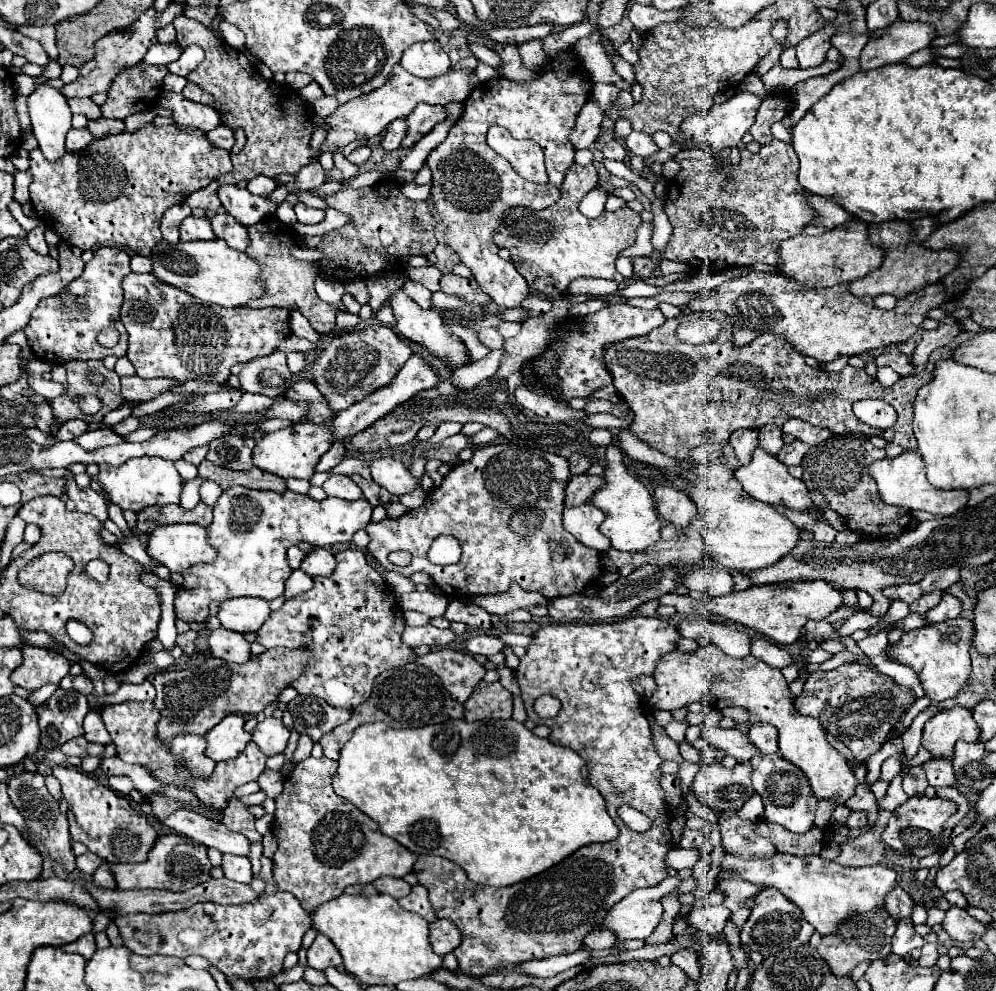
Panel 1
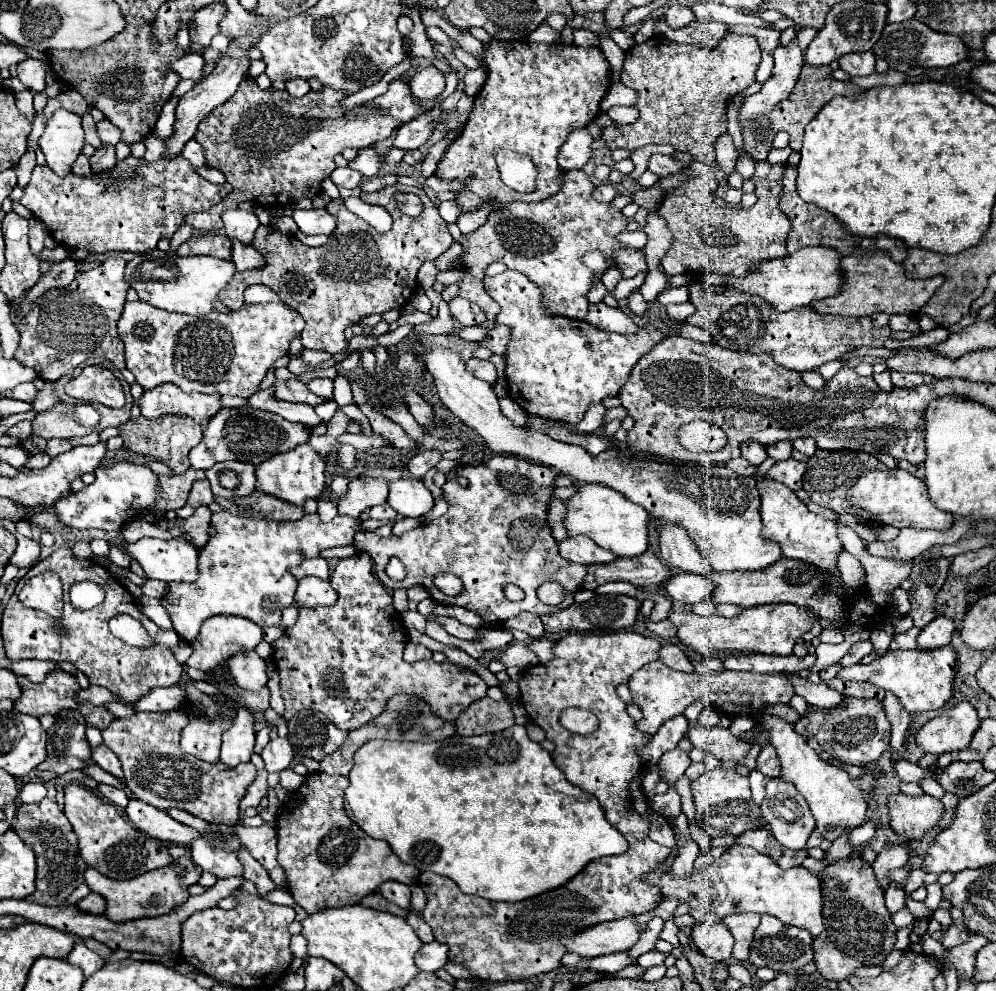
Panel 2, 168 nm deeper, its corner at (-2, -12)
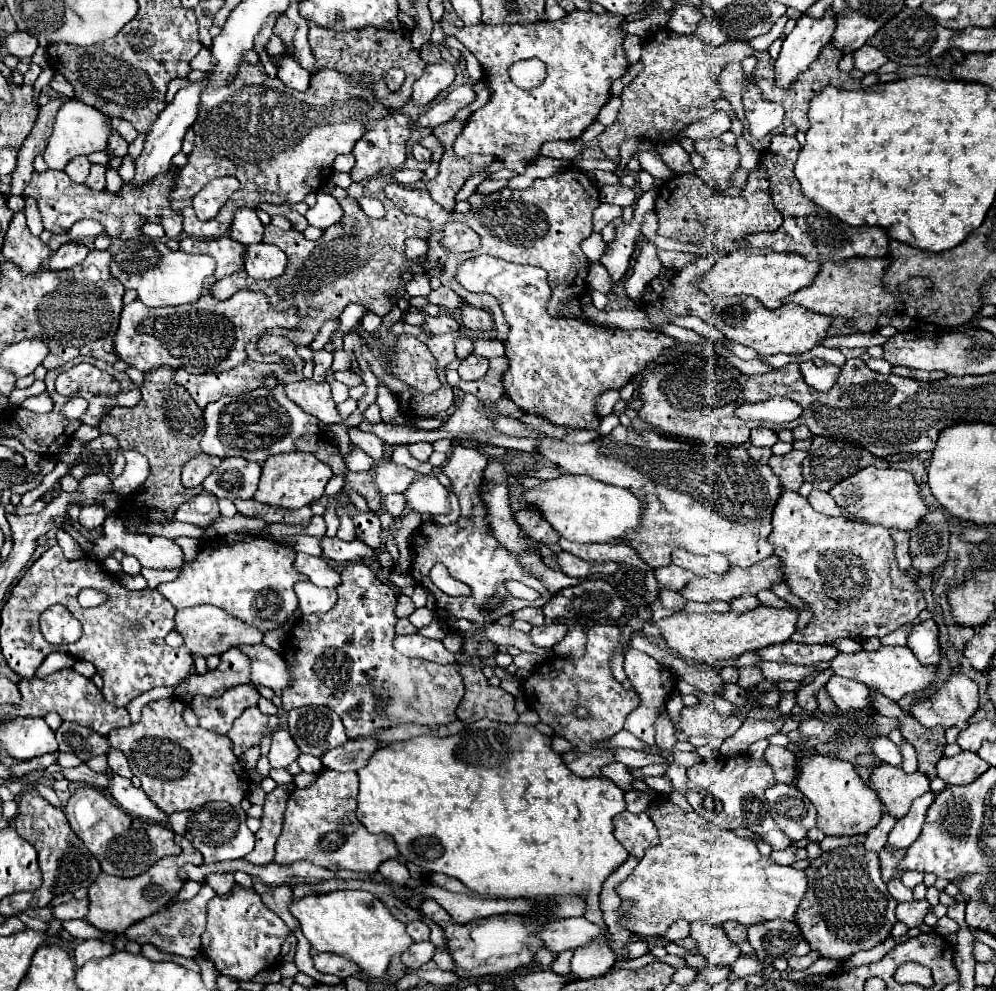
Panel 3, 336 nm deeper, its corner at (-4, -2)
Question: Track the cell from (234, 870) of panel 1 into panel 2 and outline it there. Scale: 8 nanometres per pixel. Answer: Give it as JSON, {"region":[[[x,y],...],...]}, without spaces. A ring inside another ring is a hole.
{"region":[[[211,824],[207,832],[201,832],[201,838],[193,840],[191,854],[195,864],[203,870],[215,874],[217,878],[243,876],[243,864],[237,860],[237,850],[241,842],[233,836],[233,828],[227,824]]]}

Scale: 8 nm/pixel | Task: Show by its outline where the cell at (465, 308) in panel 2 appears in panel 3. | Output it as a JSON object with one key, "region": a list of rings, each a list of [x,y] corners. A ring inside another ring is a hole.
{"region":[[[467,304],[461,310],[461,324],[473,332],[489,332],[493,328],[493,318],[487,310],[473,308]]]}

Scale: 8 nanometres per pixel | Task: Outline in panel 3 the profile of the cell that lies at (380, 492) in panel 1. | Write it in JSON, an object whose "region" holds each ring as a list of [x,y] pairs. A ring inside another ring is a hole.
{"region":[[[391,494],[383,498],[383,510],[387,510],[393,518],[399,518],[405,510],[405,496],[403,494]]]}

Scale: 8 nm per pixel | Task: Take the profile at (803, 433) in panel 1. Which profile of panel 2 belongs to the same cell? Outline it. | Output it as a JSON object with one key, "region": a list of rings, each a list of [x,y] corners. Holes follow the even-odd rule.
{"region":[[[799,438],[799,440],[793,442],[793,448],[799,450],[801,454],[805,454],[805,456],[813,456],[815,450],[817,450],[817,444],[815,444],[813,438]]]}

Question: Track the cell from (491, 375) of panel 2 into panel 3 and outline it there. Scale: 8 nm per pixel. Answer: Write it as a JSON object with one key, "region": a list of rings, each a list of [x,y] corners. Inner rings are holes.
{"region":[[[467,356],[461,360],[461,366],[457,368],[461,380],[479,380],[489,368],[489,360],[481,356]]]}

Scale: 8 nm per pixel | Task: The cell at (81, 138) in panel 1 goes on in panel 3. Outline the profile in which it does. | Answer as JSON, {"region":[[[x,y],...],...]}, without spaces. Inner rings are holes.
{"region":[[[75,156],[75,158],[71,158],[71,162],[65,166],[65,172],[67,172],[67,176],[73,180],[73,182],[77,182],[77,184],[85,184],[85,180],[87,180],[87,174],[89,174],[89,160],[87,160],[87,156]]]}

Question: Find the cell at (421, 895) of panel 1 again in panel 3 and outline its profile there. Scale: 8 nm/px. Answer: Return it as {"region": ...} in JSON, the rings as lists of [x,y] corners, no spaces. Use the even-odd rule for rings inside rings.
{"region":[[[409,922],[407,924],[407,934],[413,938],[413,942],[425,942],[429,940],[429,926],[425,922]]]}

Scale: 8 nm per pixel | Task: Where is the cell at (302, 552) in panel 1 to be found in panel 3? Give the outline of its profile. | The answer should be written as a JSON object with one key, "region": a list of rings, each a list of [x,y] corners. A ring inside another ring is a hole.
{"region":[[[297,554],[297,570],[301,570],[313,584],[323,588],[335,588],[341,580],[341,576],[333,568],[329,568],[327,562],[319,556]]]}

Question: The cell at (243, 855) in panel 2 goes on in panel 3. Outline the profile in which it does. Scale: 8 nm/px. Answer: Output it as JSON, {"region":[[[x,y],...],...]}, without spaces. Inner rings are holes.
{"region":[[[253,878],[255,882],[255,892],[261,894],[261,900],[265,902],[267,908],[271,908],[279,918],[283,918],[283,922],[287,924],[287,928],[291,932],[295,932],[299,928],[299,922],[291,916],[289,908],[287,908],[287,902],[291,902],[293,898],[293,892],[289,890],[289,886],[279,886],[279,888],[273,888],[273,886],[267,886],[263,882],[259,882],[257,878]]]}

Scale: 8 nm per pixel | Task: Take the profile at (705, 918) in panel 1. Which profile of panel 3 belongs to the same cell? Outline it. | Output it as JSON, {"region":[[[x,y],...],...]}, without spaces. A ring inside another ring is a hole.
{"region":[[[703,922],[691,924],[691,938],[697,942],[699,954],[703,954],[711,964],[729,966],[739,958],[739,946],[735,946],[721,926],[709,926]]]}

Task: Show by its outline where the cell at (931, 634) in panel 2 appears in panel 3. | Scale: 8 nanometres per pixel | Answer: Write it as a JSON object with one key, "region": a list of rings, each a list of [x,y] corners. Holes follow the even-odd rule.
{"region":[[[933,620],[917,624],[907,640],[907,646],[917,656],[923,666],[933,666],[939,662],[939,630]]]}

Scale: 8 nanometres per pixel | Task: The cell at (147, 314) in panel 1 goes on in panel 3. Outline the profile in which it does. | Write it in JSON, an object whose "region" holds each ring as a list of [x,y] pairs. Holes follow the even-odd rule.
{"region":[[[213,278],[203,282],[203,294],[195,304],[147,308],[139,300],[127,304],[121,312],[119,328],[115,332],[115,354],[129,366],[147,372],[157,366],[183,368],[191,374],[215,374],[229,370],[247,360],[245,344],[253,336],[261,336],[275,326],[295,328],[299,316],[295,308],[285,314],[277,312],[265,298],[251,290],[241,290],[229,300],[215,300],[209,294]]]}

